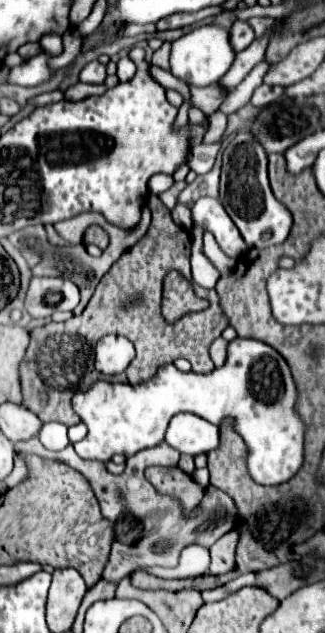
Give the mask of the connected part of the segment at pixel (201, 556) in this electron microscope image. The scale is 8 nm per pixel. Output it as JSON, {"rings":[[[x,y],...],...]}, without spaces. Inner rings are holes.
{"rings":[[[192,545],[192,547],[186,547],[180,555],[180,563],[178,567],[174,569],[153,567],[144,568],[142,571],[153,574],[160,578],[174,579],[174,578],[188,578],[198,577],[198,575],[204,575],[208,571],[208,565],[210,565],[210,555],[208,555],[208,549],[204,547],[198,547],[198,545]]]}

